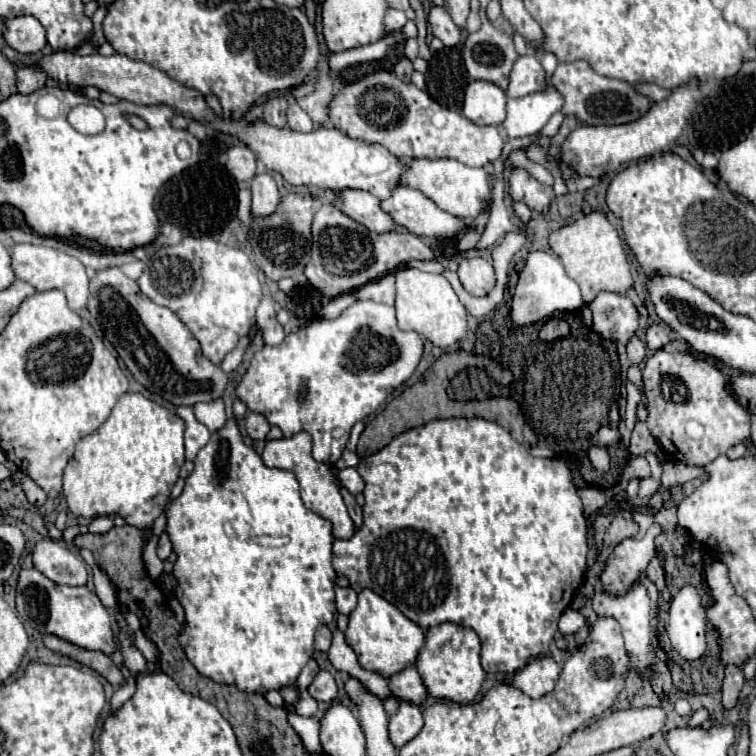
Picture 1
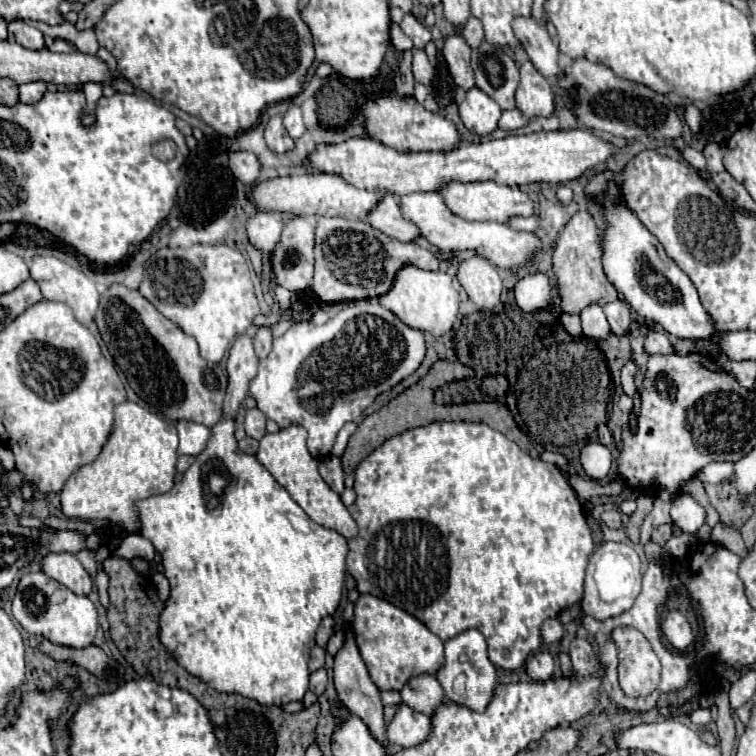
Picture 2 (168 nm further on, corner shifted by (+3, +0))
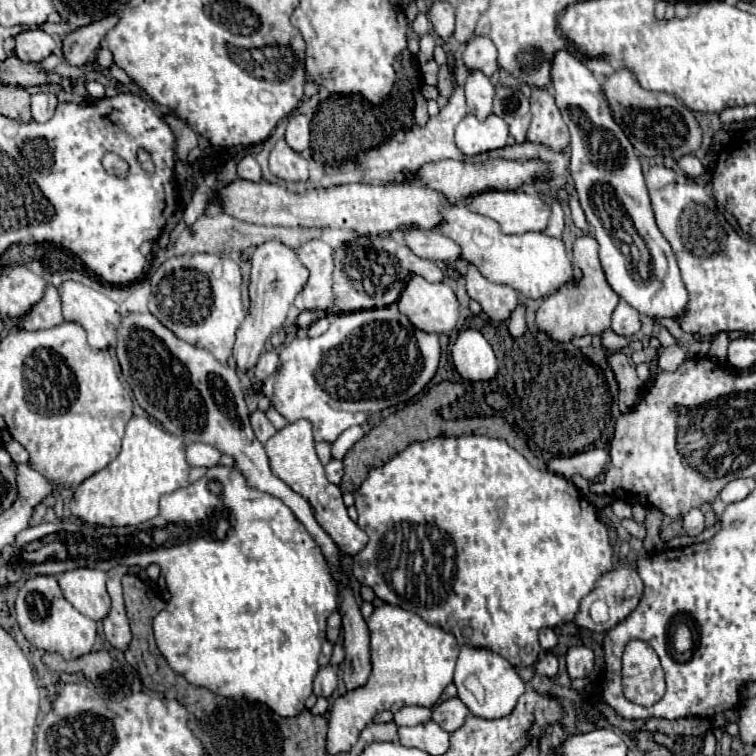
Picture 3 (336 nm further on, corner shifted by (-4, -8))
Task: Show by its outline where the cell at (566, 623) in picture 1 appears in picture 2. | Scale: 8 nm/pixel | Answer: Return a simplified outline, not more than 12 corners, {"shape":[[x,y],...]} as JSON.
{"shape":[[558,619],[542,625],[544,643],[554,643],[564,635]]}

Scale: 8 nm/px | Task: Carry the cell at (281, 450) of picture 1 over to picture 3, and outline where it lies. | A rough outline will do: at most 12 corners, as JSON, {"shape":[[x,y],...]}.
{"shape":[[311,421],[267,443],[271,471],[305,497],[345,555],[367,535],[349,519],[315,453]]}

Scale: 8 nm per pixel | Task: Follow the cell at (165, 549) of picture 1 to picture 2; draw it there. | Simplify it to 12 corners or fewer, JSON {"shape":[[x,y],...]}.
{"shape":[[126,535],[112,555],[152,561],[154,545],[142,535]]}

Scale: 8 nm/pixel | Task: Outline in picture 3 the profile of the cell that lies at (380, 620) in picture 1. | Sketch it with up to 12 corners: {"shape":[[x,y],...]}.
{"shape":[[389,603],[367,619],[371,675],[335,699],[329,755],[381,711],[433,707],[453,633]]}

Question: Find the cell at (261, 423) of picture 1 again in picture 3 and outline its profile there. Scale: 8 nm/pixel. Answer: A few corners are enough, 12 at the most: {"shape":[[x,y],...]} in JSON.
{"shape":[[259,409],[251,413],[251,425],[261,443],[275,435],[275,427]]}

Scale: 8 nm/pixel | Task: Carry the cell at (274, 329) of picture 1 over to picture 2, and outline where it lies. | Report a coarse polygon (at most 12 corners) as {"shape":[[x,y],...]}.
{"shape":[[260,327],[254,337],[258,357],[266,357],[272,349],[270,327]]}

